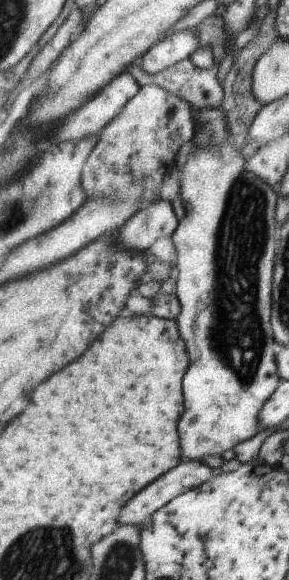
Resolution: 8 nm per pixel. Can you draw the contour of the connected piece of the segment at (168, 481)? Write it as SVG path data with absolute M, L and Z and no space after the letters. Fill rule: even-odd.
M187 458L173 468L164 478L154 482L150 490L144 490L126 506L126 514L122 514L122 524L142 526L159 510L170 504L184 493L197 489L214 478L214 467L202 459Z

